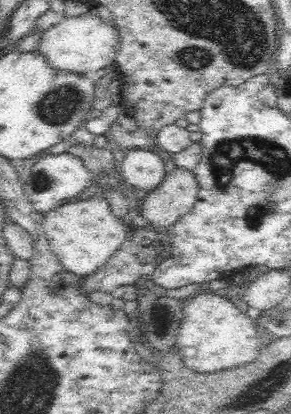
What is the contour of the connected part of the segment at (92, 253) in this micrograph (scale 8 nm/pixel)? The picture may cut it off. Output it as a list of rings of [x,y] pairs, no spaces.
[[[92,192],[48,211],[44,214],[42,226],[62,269],[75,273],[81,279],[92,275],[107,263],[127,239],[125,233],[130,228],[128,220],[113,215],[104,197]]]

